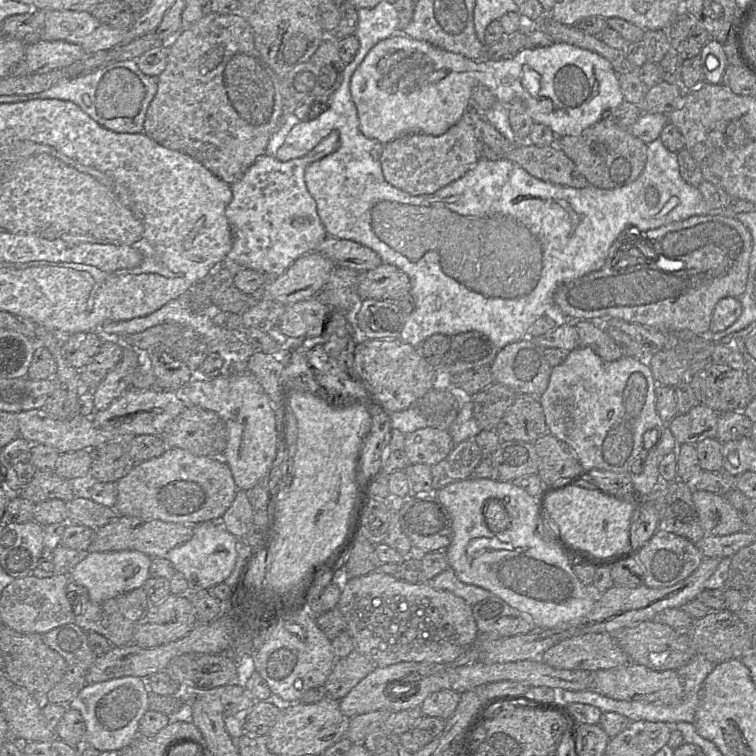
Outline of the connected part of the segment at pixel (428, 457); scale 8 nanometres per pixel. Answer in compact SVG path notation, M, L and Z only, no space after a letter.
M426 427L405 435L405 452L410 464L432 467L445 459L454 446L445 428Z

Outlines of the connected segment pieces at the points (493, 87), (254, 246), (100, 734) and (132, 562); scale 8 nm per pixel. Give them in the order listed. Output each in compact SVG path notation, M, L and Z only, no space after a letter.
M401 33L381 40L368 52L352 75L350 93L357 108L362 134L387 144L402 135L443 135L472 105L472 91L477 85L486 86L503 106L521 100L533 122L547 126L556 137L581 134L600 121L603 112L612 111L624 102L619 75L610 61L598 53L564 42L536 49L523 48L514 56L498 61L471 60Z
M332 131L313 150L301 158L280 161L269 155L258 156L243 177L236 183L230 184L232 199L225 210L232 235L228 260L235 261L243 268L264 273L269 281L270 278L282 275L302 255L316 250L328 235L317 213L315 200L307 190L305 169L313 161L332 153L338 145L339 133Z
M123 677L101 683L86 685L69 704L67 709L72 708L80 712L86 725L85 742L103 753L118 753L127 748L138 737L139 721L149 710L149 689L146 681L139 677Z
M138 551L87 552L84 558L71 570L69 577L87 589L90 599L100 603L121 594L142 588L150 578L151 557Z

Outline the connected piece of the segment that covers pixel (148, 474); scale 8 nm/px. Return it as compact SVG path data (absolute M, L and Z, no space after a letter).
M167 447L160 456L136 463L127 475L116 482L116 487L117 497L113 509L118 516L192 526L207 522L220 522L238 490L227 464L220 457L196 456L180 448Z

